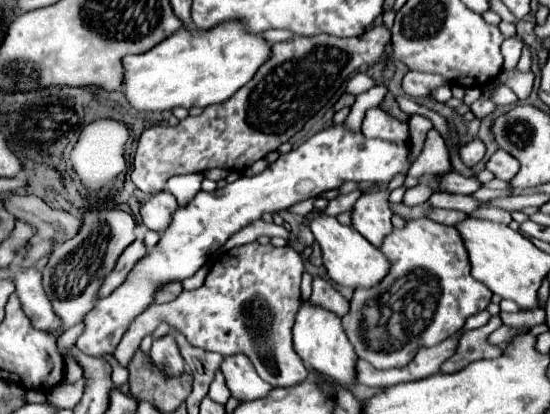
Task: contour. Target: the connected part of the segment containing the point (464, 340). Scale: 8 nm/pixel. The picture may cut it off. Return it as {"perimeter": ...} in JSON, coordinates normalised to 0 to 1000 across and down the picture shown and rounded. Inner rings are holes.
{"perimeter":[[[895,766],[880,790],[844,800],[833,819],[833,838],[818,867],[800,882],[804,901],[825,901],[844,891],[851,877],[869,867],[898,867],[913,853],[913,838],[887,829],[887,809],[913,785],[909,766]]]}

